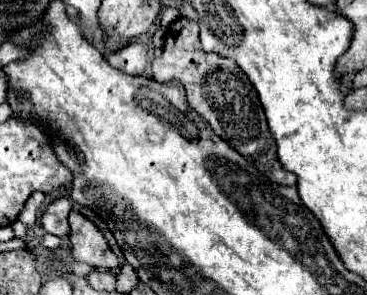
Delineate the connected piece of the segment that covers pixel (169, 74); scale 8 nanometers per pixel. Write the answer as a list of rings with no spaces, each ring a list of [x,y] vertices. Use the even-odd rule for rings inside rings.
[[[177,18],[167,34],[169,36],[165,36],[163,56],[153,60],[153,78],[157,82],[171,82],[177,78],[187,92],[189,106],[211,124],[215,134],[229,142],[271,182],[281,186],[295,186],[295,176],[289,174],[277,160],[277,144],[267,128],[259,96],[237,62],[215,52],[205,52],[199,42],[199,26],[189,18]]]

